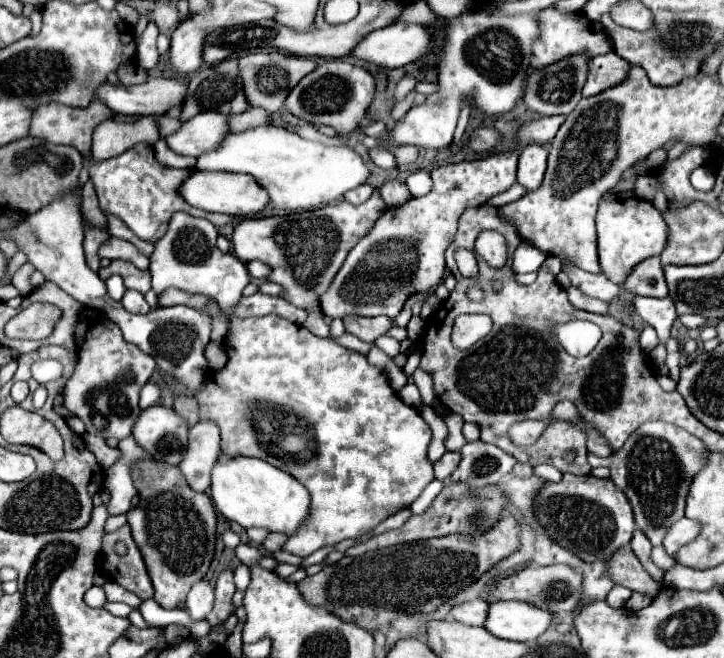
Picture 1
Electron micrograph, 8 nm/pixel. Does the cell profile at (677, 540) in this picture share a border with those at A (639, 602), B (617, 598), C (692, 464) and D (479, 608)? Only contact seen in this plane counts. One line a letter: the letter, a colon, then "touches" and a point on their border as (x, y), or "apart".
A: apart
B: apart
C: touches (670, 528)
D: apart

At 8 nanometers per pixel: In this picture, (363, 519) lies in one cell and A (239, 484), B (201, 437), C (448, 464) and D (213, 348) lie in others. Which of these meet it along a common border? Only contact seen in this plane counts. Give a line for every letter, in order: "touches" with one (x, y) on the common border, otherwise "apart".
A: touches (282, 471)
B: touches (218, 429)
C: touches (433, 470)
D: touches (224, 362)

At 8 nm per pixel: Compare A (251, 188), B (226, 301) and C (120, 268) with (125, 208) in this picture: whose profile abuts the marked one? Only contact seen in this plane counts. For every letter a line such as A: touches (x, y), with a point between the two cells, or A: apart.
A: touches (197, 207)
B: touches (190, 215)
C: apart

